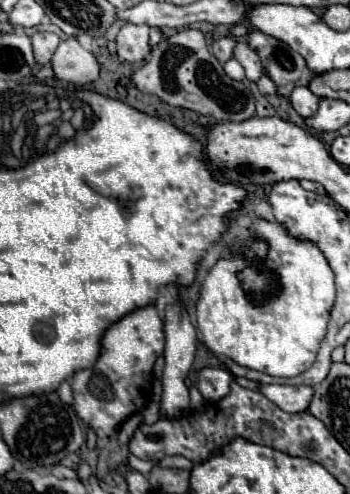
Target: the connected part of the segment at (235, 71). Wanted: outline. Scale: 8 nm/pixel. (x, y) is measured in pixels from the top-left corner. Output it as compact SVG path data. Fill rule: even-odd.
M229 59L225 63L225 71L227 71L227 75L231 75L231 79L239 79L239 81L245 79L245 69L237 59Z

